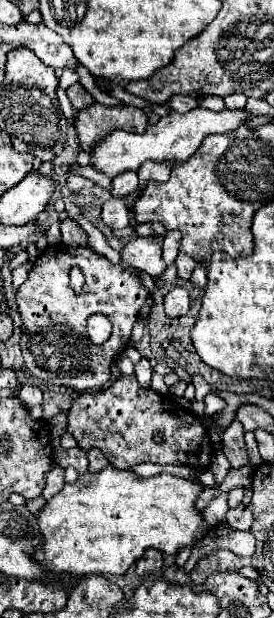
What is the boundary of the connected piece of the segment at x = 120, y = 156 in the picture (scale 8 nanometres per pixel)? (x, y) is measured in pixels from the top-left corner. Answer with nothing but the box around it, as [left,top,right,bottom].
[92,107,252,177]

